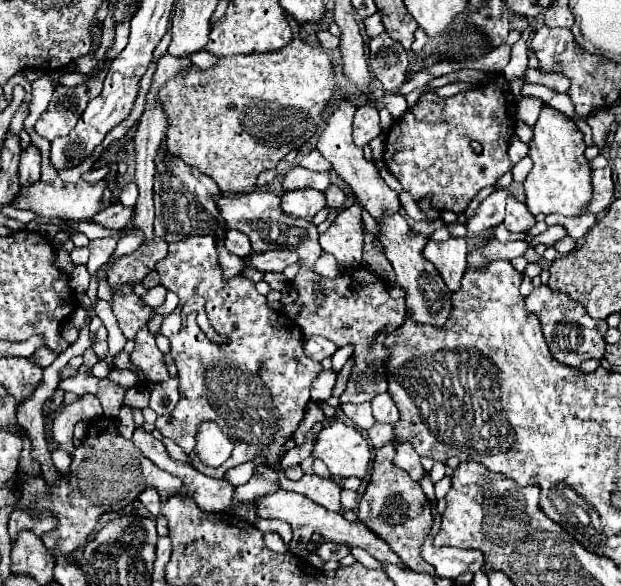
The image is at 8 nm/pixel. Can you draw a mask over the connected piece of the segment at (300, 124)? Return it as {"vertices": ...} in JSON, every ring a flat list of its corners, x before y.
{"vertices":[[293,20,288,23,294,34,292,42,276,52,256,52,218,58,216,66,200,70,190,66,182,76,170,78,158,92,158,102,166,112,166,146,174,156,180,156,186,164,200,168,208,174,222,192,252,192,256,178,266,168,276,164,292,150,300,148,324,120,324,110,336,94,336,78,328,54,318,46,308,46,300,38,300,26]]}

